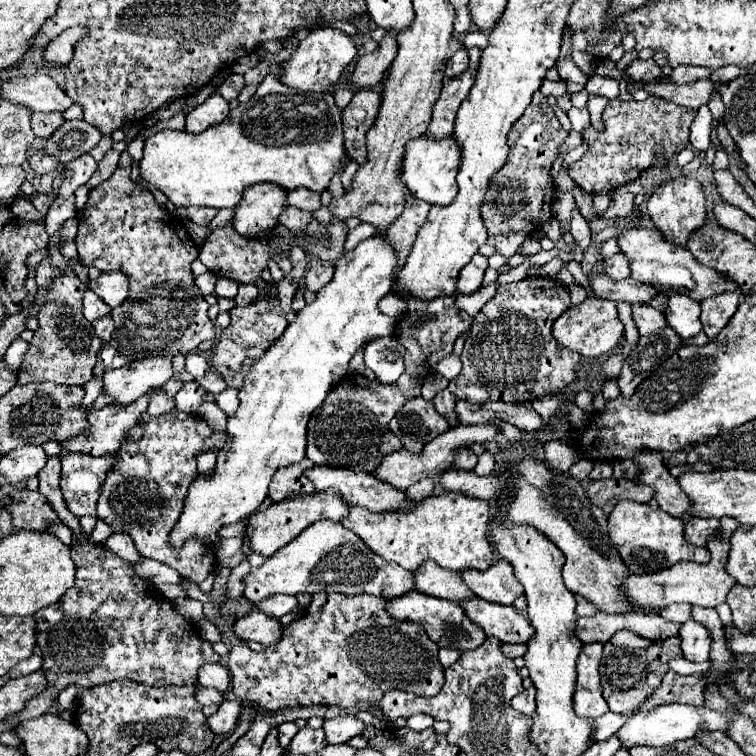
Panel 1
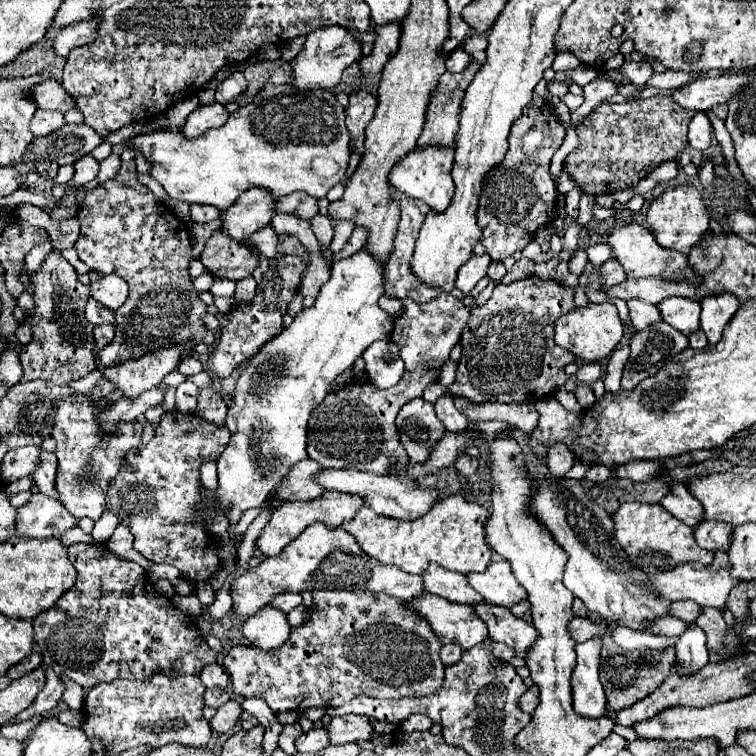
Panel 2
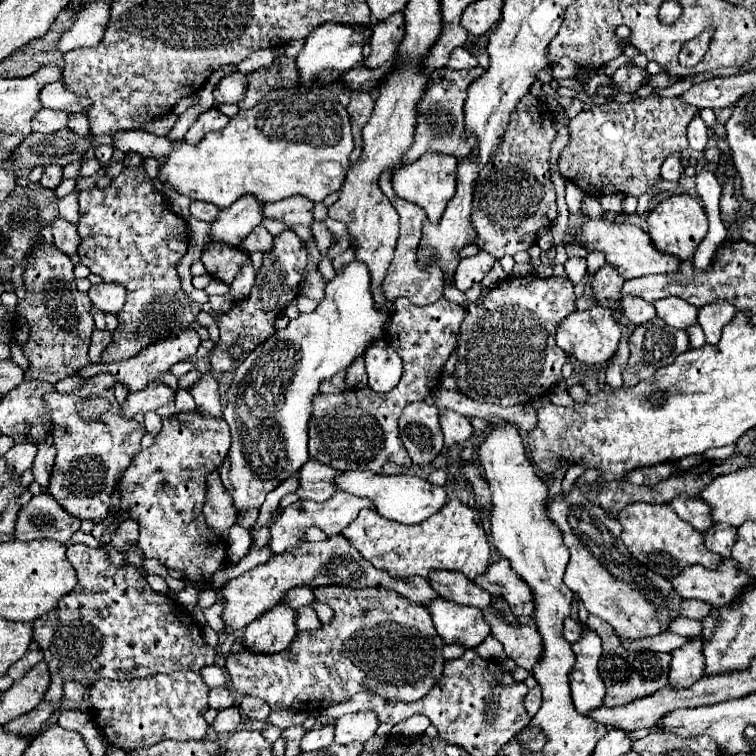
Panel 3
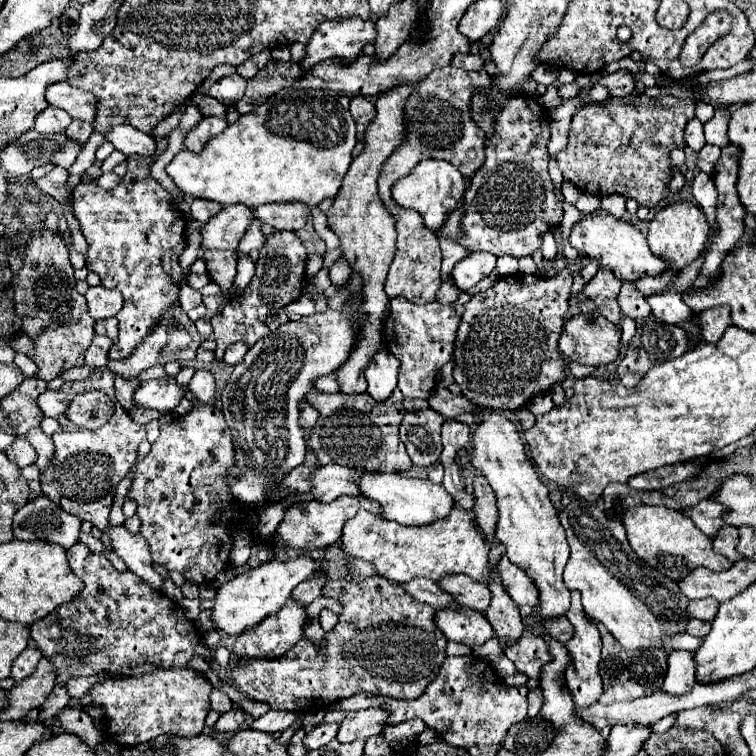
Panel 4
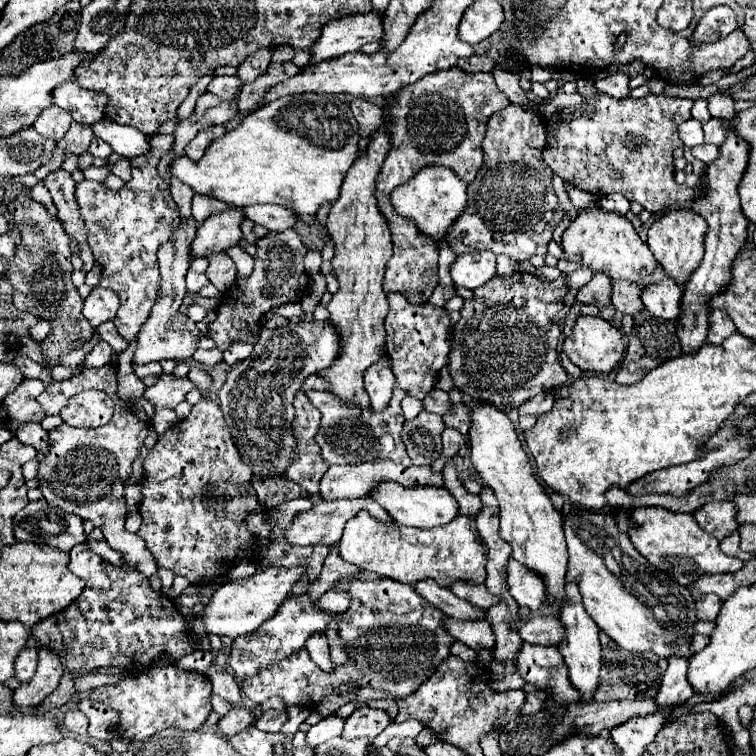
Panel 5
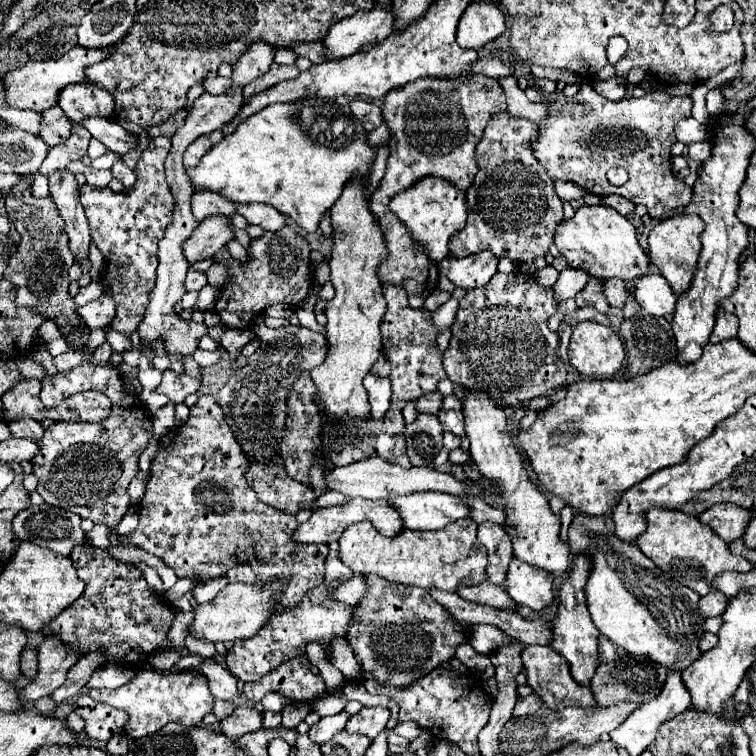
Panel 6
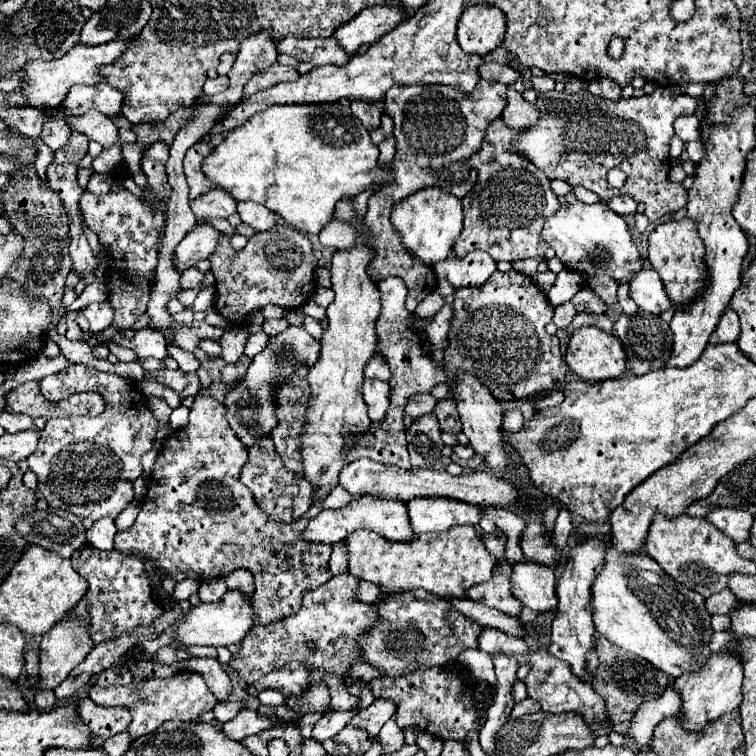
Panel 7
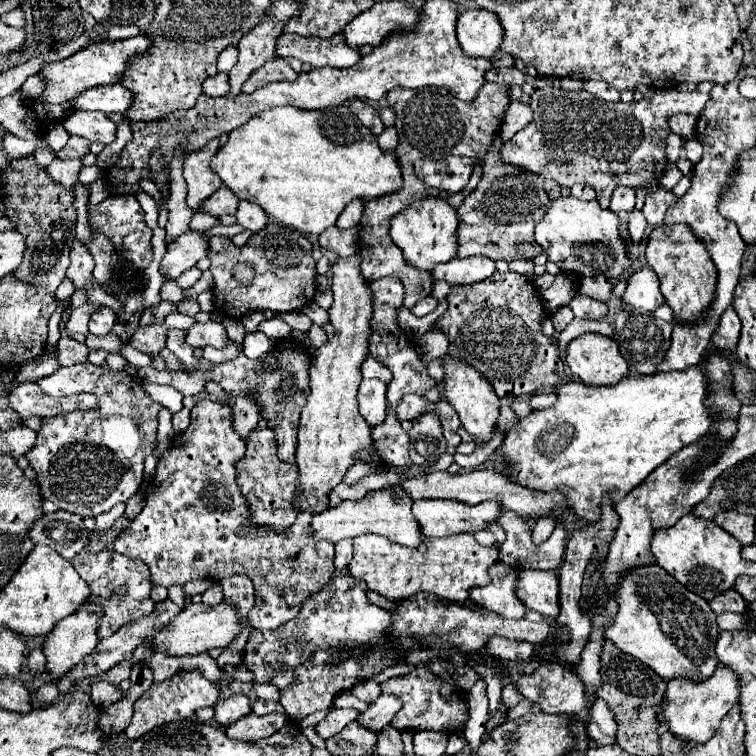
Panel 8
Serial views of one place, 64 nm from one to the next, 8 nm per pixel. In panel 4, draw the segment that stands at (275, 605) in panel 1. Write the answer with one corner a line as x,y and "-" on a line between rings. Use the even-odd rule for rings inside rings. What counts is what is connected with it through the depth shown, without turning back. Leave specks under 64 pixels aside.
316,574
304,582
300,582
294,592
292,592
292,598
298,600
298,602
304,602
304,604
310,604
314,598
318,598
322,594
322,588
328,580
322,576
322,574

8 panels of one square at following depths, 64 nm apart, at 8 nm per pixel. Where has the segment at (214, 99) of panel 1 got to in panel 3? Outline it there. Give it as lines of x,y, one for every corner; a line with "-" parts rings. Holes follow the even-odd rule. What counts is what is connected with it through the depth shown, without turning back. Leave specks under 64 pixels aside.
210,108
204,114
200,114
200,118
192,124
192,128
188,130
188,134
186,134
184,140
188,144
194,144
196,146
208,132
222,130
228,122
230,122
230,118
226,118
218,108

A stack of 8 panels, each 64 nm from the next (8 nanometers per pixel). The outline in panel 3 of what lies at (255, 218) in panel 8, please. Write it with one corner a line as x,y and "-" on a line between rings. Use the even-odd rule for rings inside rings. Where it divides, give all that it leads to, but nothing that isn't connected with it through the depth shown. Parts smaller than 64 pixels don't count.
292,196
292,198
280,200
280,202
264,204
262,216
272,218
272,220
280,220
286,226
298,226
298,224
308,226
312,222
312,206
314,204
310,204
308,198

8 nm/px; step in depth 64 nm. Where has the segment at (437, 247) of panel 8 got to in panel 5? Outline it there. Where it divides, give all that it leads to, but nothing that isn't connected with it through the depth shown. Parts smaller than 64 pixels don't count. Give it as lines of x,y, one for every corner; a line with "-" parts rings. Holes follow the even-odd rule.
426,166
408,184
398,186
390,194
390,202
400,216
416,224
420,234
430,236
436,246
440,246
440,242
448,234
448,228
452,228
452,224
460,218
466,208
466,184
460,182
460,178
450,168

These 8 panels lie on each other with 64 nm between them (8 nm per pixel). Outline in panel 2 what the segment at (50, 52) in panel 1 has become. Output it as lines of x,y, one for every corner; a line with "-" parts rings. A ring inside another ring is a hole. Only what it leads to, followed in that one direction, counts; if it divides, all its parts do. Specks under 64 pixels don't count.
96,18
70,24
58,32
58,36
52,44
52,50
58,56
68,56
68,52
72,48
84,46
84,44
90,44
92,40
96,40
96,32
98,32
98,20

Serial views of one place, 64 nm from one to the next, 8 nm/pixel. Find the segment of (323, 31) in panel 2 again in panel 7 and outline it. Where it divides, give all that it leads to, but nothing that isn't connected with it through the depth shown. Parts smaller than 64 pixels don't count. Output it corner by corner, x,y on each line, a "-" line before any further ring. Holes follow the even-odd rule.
378,4
364,8
364,12
354,16
348,24
342,24
336,30
336,38
348,54
356,54
362,44
376,44
402,20
408,20
408,12
394,4

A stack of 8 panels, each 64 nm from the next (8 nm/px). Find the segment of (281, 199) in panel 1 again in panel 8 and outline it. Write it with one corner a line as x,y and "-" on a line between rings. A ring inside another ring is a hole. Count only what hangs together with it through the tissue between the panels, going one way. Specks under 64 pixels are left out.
184,232
172,240
166,248
166,256
160,262
160,274
174,280
182,272
196,266
198,260
206,258
208,254
208,238
202,236
204,232

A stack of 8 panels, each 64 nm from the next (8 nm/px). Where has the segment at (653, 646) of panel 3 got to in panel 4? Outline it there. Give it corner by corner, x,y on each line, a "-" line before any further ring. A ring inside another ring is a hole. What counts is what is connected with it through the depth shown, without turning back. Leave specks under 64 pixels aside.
676,634
676,636
672,636
672,638
668,638
668,640
664,642
664,648
666,648
666,652
670,652
672,648
676,648
676,650
696,652
696,648
700,648
700,644
702,644
702,638
698,638
698,636

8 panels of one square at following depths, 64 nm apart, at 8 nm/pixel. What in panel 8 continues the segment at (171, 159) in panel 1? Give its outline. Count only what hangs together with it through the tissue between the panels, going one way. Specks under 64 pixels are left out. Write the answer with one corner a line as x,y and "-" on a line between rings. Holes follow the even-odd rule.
344,104
338,108
312,112
292,106
264,110
228,134
226,146
222,146
212,158
212,168
240,200
262,206
268,216
302,234
316,236
334,226
338,214
350,200
360,198
362,202
368,202
402,188
402,170
396,154
392,150
384,154
376,142
376,136
360,124
360,120
-
74,110
62,120
62,124
72,136
82,136
90,142
110,144
115,140
116,124
104,112

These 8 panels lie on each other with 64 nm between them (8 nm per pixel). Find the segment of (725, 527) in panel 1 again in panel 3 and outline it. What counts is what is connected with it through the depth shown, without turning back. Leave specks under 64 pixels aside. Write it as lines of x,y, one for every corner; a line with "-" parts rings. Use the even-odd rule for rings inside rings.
724,560
718,570
702,568
700,564
688,566
680,576
670,580
682,598
694,598
710,602
722,608
734,600
746,586
752,584
748,572
740,572
734,560

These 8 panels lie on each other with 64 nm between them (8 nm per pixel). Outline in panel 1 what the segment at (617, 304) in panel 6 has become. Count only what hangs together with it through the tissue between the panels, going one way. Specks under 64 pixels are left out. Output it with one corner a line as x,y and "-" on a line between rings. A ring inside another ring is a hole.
632,304
632,318
642,336
648,336
666,326
664,314
648,304

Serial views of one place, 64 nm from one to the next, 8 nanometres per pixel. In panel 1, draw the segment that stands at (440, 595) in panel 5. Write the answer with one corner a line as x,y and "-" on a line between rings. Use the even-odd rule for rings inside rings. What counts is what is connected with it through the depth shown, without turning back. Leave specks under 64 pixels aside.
318,520
308,526
296,540
280,548
274,556
258,568
252,568
244,578
244,598
256,604
272,594
316,594
316,592
340,592
340,594
372,594
382,598
404,596
414,590
412,572
398,564
386,562
368,550
368,546
340,522

